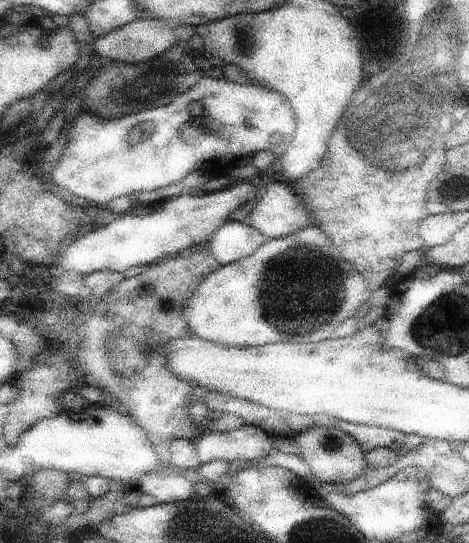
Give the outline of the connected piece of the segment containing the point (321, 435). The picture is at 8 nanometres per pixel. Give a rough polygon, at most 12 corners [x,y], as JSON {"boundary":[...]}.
{"boundary":[[339,428],[298,433],[315,478],[348,484],[368,468],[361,446]]}

